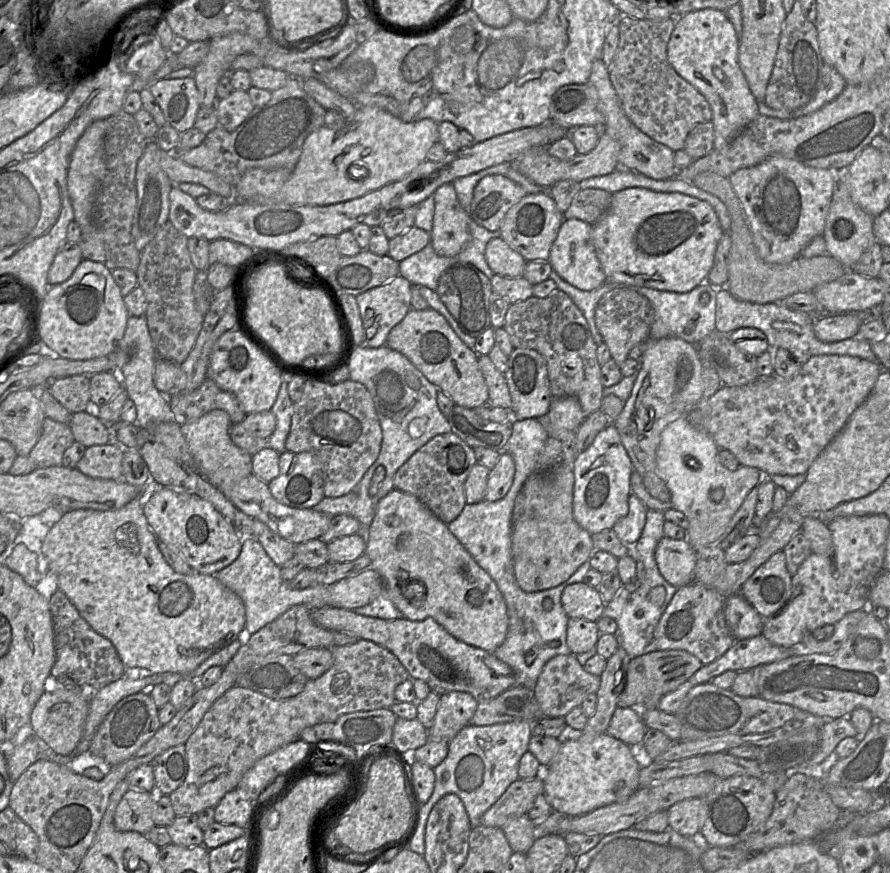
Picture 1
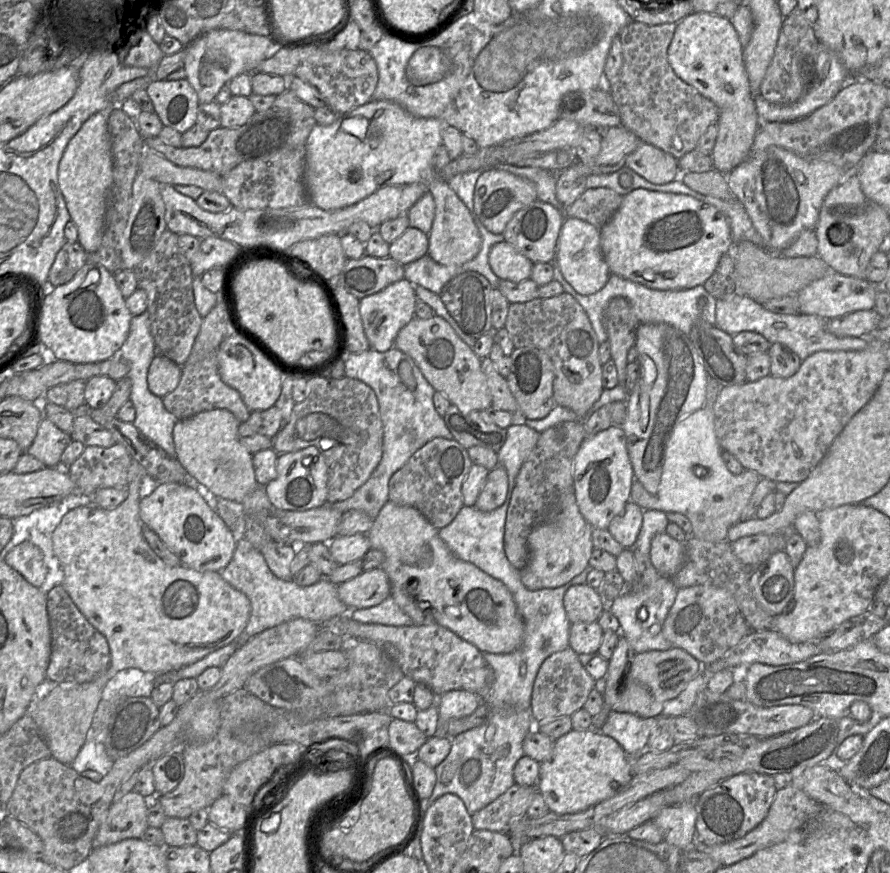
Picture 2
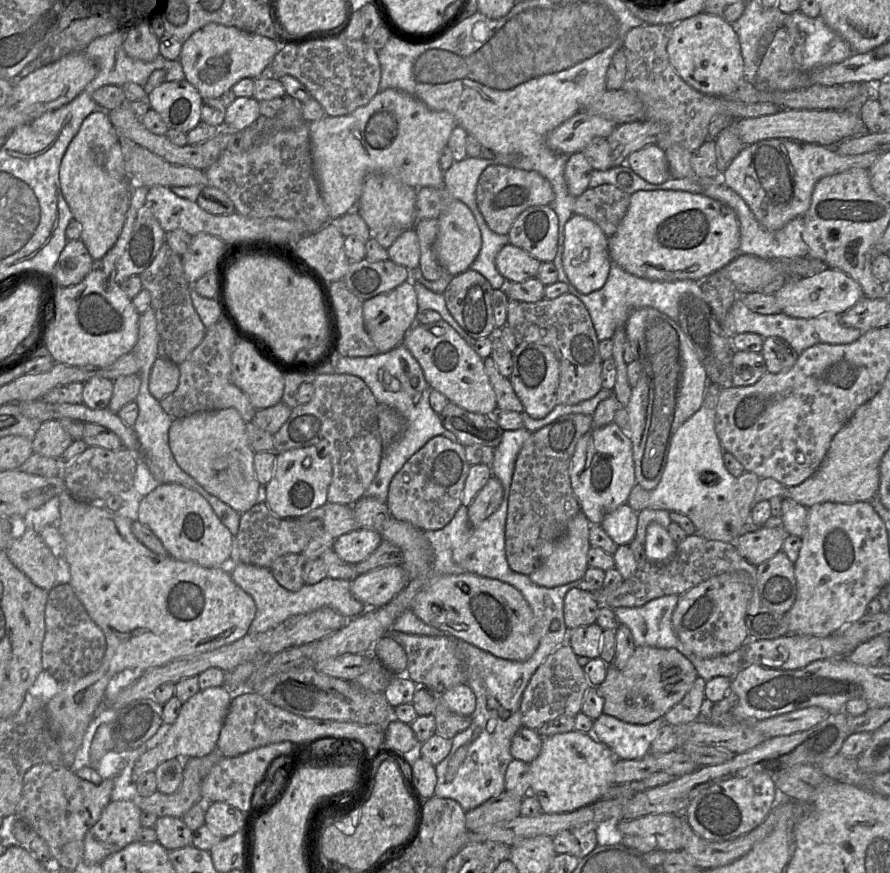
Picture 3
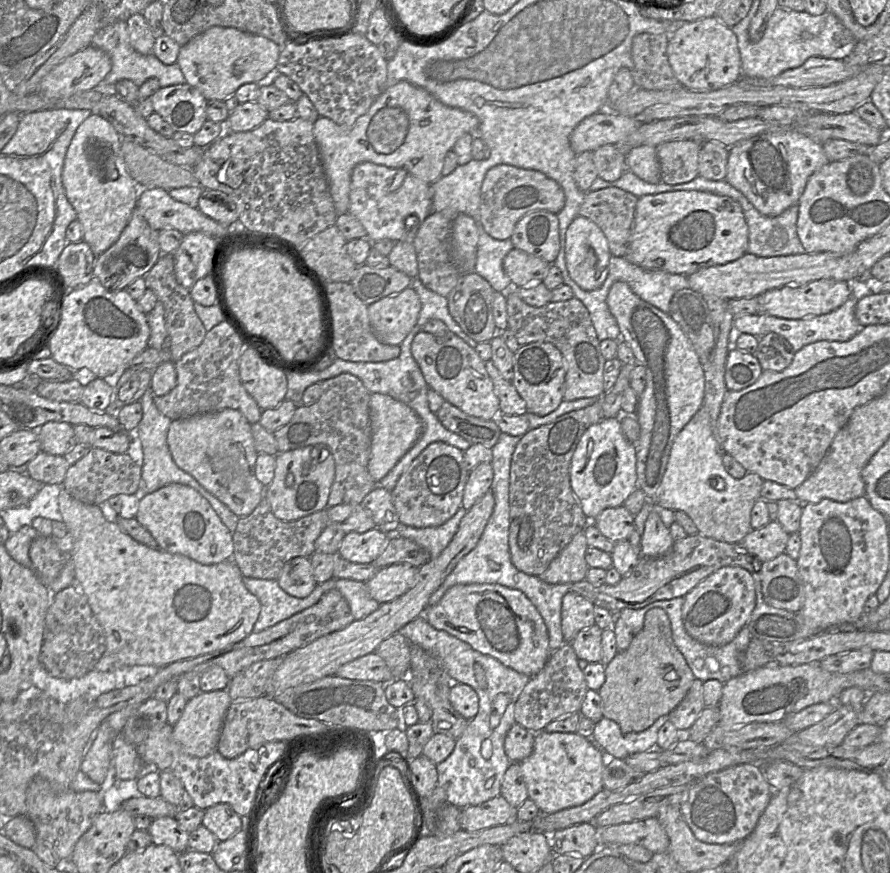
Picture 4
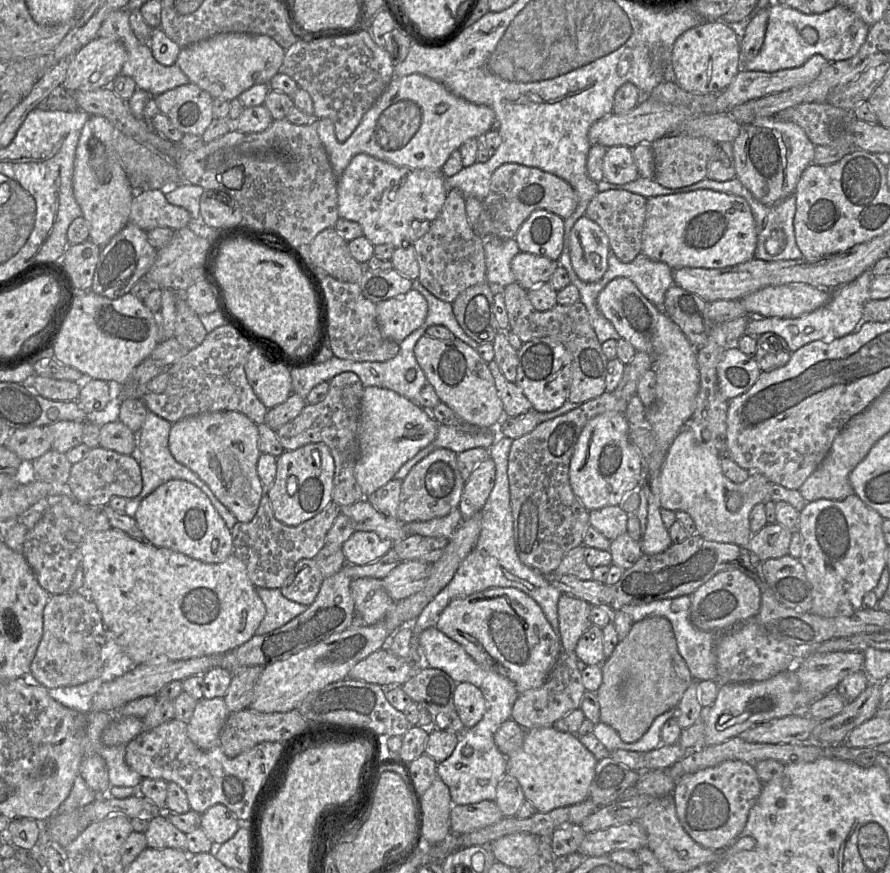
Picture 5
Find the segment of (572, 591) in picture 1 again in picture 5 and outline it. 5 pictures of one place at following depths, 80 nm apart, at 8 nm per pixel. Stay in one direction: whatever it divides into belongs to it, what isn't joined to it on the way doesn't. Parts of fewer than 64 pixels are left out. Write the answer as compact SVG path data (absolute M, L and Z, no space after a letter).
M562 594L558 602L559 637L565 652L575 652L581 635L592 625L591 605L581 599Z

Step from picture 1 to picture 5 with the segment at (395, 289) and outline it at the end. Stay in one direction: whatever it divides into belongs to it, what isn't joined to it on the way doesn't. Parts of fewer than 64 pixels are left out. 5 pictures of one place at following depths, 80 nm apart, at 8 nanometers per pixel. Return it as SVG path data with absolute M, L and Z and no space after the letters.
M414 289L376 304L377 322L383 336L396 343L420 328L427 313L426 299Z

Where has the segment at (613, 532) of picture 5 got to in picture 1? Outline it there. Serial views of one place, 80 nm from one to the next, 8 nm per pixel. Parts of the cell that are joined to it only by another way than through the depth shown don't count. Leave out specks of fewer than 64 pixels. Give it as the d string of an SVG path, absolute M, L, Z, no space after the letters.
M631 493L627 515L620 518L612 528L622 543L631 548L636 544L646 523L647 510L643 502Z

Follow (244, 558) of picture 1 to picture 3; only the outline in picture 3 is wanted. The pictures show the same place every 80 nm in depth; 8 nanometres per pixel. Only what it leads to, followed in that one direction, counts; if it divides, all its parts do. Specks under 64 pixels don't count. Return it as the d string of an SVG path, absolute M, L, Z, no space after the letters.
M237 561L231 568L226 566L232 580L249 594L256 605L256 614L248 634L265 632L293 615L307 614L322 607L330 607L347 619L363 614L368 608L357 600L350 591L349 580L324 578L314 585L304 584L300 590L291 592L282 587L268 568Z

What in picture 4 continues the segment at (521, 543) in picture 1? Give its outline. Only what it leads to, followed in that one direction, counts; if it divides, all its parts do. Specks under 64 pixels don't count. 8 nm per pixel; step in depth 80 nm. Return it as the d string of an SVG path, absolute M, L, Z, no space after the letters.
M585 531L577 533L538 577L549 584L577 583L586 578L588 565L585 552L588 548Z

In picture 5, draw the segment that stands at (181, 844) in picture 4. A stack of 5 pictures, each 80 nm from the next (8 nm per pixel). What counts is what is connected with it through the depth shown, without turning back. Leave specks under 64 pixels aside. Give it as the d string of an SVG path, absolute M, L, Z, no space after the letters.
M166 812L156 813L149 822L145 836L149 848L172 848L182 851L187 849L186 834L166 818Z

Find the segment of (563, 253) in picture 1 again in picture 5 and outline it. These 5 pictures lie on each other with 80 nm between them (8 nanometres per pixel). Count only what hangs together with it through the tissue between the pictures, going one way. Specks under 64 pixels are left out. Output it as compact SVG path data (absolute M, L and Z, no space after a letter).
M582 216L570 232L569 253L577 276L587 283L597 282L608 267L608 237L598 224Z

